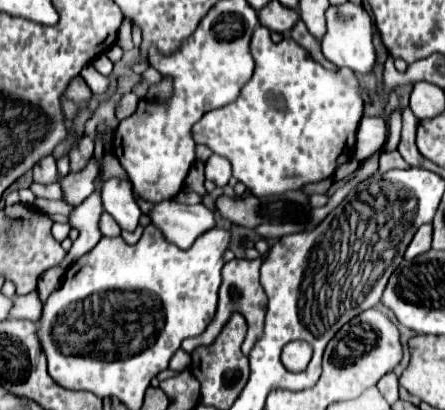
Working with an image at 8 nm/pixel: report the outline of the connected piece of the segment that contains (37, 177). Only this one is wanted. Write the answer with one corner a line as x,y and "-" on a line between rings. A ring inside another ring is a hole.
45,156
45,160
41,160
33,168
33,180
35,182
41,182
41,184
49,184
49,182
55,182
55,178
57,178
55,158
53,156

